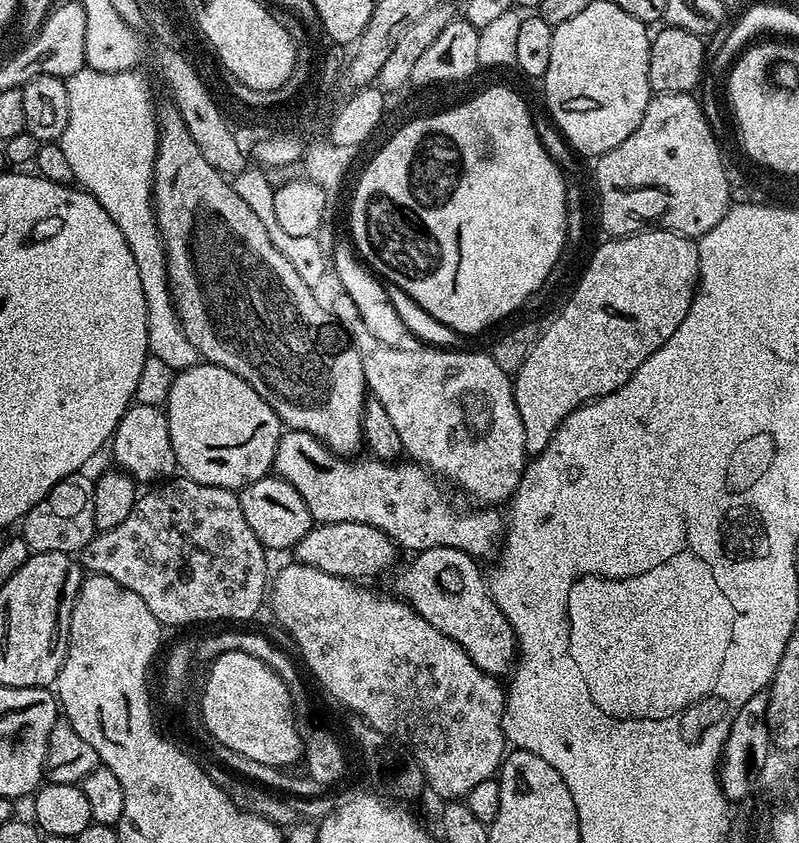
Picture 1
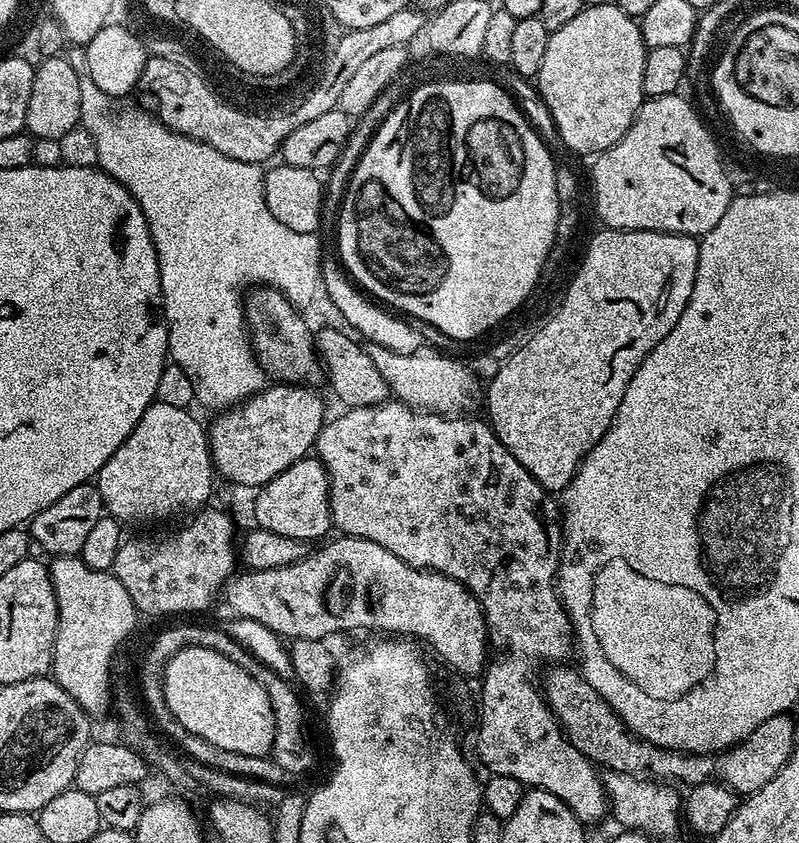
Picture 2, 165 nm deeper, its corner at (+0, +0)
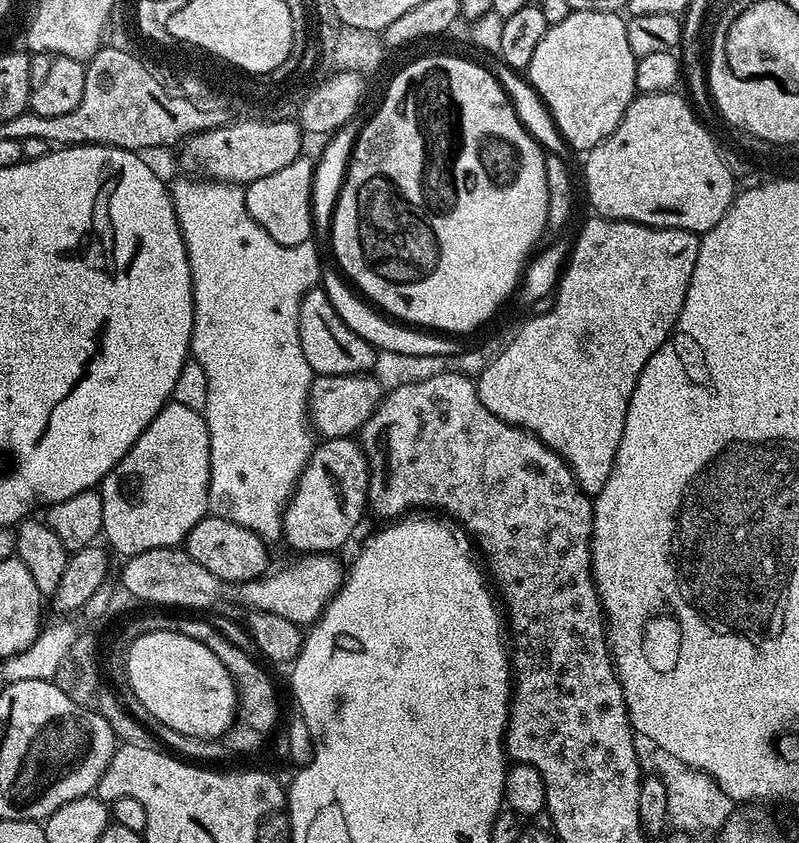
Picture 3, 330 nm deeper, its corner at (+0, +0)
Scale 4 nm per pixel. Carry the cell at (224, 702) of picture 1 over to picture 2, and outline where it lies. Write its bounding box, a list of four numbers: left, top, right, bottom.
[164,647,274,756]

